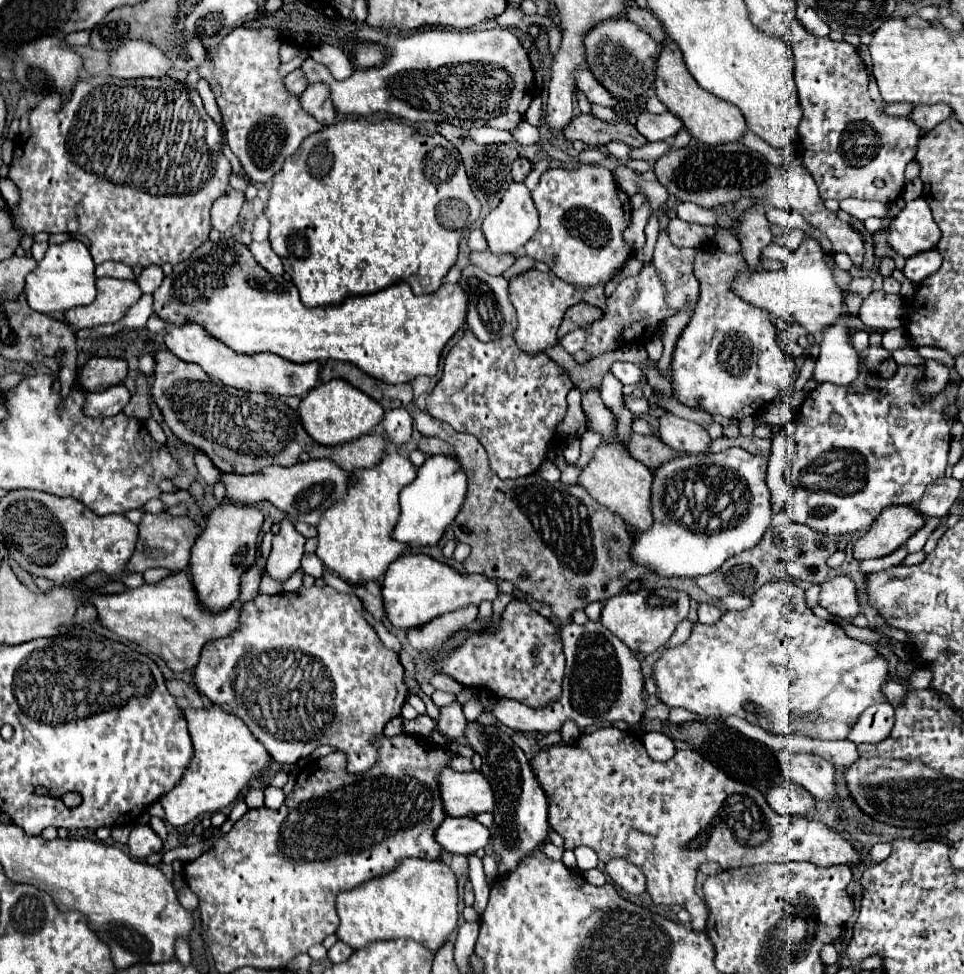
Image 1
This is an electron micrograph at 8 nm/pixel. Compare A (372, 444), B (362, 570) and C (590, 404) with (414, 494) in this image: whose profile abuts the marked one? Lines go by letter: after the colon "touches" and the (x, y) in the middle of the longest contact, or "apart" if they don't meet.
A: apart
B: touches (399, 513)
C: apart

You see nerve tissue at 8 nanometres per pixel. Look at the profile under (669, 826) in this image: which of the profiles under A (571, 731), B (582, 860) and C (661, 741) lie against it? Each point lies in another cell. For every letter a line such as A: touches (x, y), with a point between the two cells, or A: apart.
A: touches (572, 743)
B: touches (592, 850)
C: touches (650, 756)

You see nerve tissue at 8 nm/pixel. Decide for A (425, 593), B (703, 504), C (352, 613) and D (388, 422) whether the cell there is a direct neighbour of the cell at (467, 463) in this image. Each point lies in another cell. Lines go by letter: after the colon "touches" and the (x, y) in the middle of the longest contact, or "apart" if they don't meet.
A: touches (481, 574)
B: touches (630, 555)
C: apart
D: touches (412, 418)

